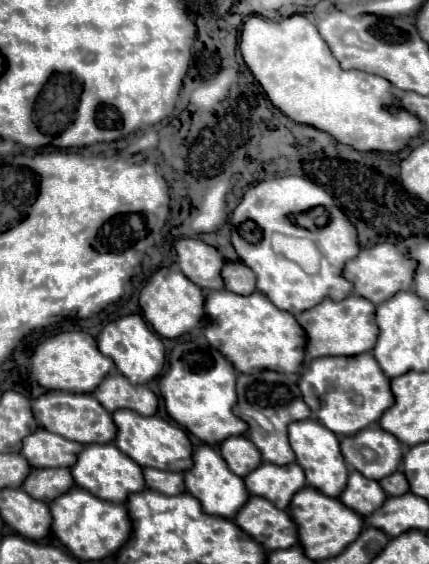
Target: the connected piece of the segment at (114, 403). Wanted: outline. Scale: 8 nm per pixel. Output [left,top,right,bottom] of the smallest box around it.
[94,372,158,416]

